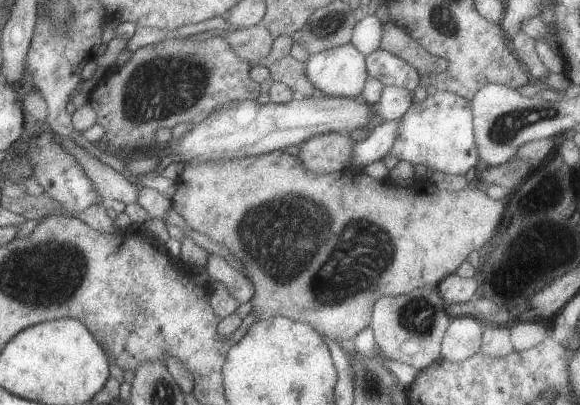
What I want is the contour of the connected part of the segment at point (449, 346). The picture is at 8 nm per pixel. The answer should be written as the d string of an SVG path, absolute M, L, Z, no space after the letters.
M469 316L450 318L442 342L441 357L450 362L460 362L480 351L484 324Z

